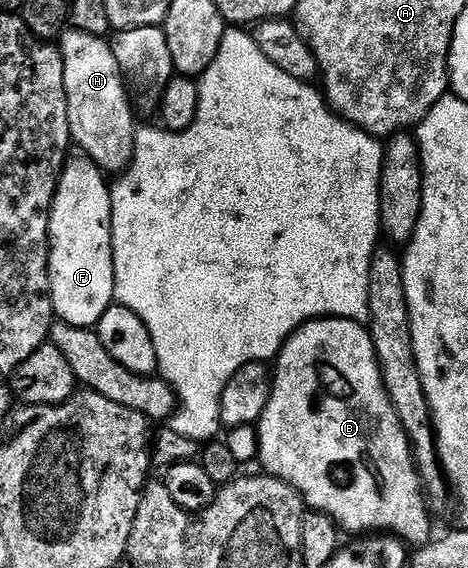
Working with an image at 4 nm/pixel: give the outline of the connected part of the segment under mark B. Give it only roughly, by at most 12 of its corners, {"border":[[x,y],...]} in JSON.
{"border":[[374,338],[282,345],[257,461],[347,535],[431,541]]}

